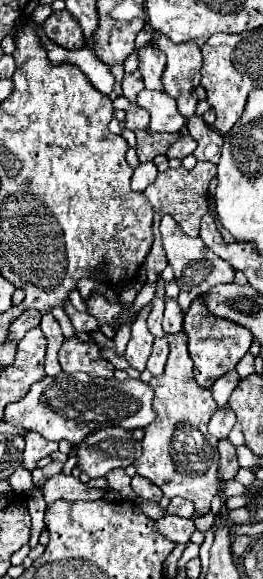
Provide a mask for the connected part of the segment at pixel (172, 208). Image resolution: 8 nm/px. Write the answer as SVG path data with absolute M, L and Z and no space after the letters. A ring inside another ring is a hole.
M198 162L194 170L186 170L186 168L168 168L166 172L160 172L158 178L154 180L154 184L150 184L144 192L146 200L152 204L154 210L154 223L152 230L154 233L154 244L144 260L144 268L154 268L158 274L168 266L168 260L166 260L166 252L162 248L162 240L160 240L160 218L164 214L170 214L180 226L182 230L196 238L198 236L198 228L200 228L200 218L202 214L206 212L206 200L208 200L208 184L210 180L216 176L216 166L214 164L208 164L208 162Z

